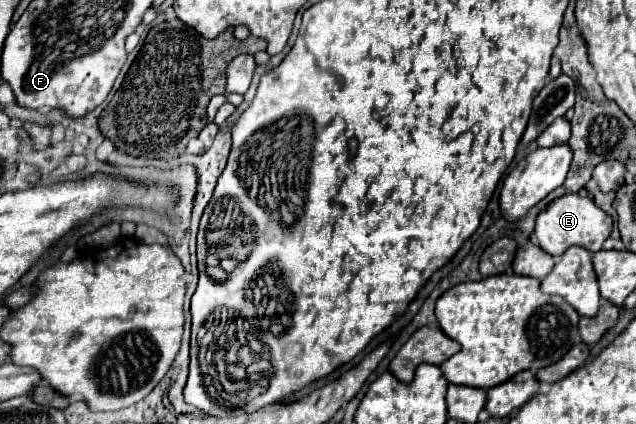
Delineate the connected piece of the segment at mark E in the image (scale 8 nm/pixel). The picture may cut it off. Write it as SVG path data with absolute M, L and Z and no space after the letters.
M564 194L556 198L546 210L542 210L536 218L536 228L534 234L538 238L540 248L552 256L560 256L566 252L570 246L582 246L590 252L602 250L602 242L610 236L612 232L612 218L602 212L592 198L580 198L578 194Z

